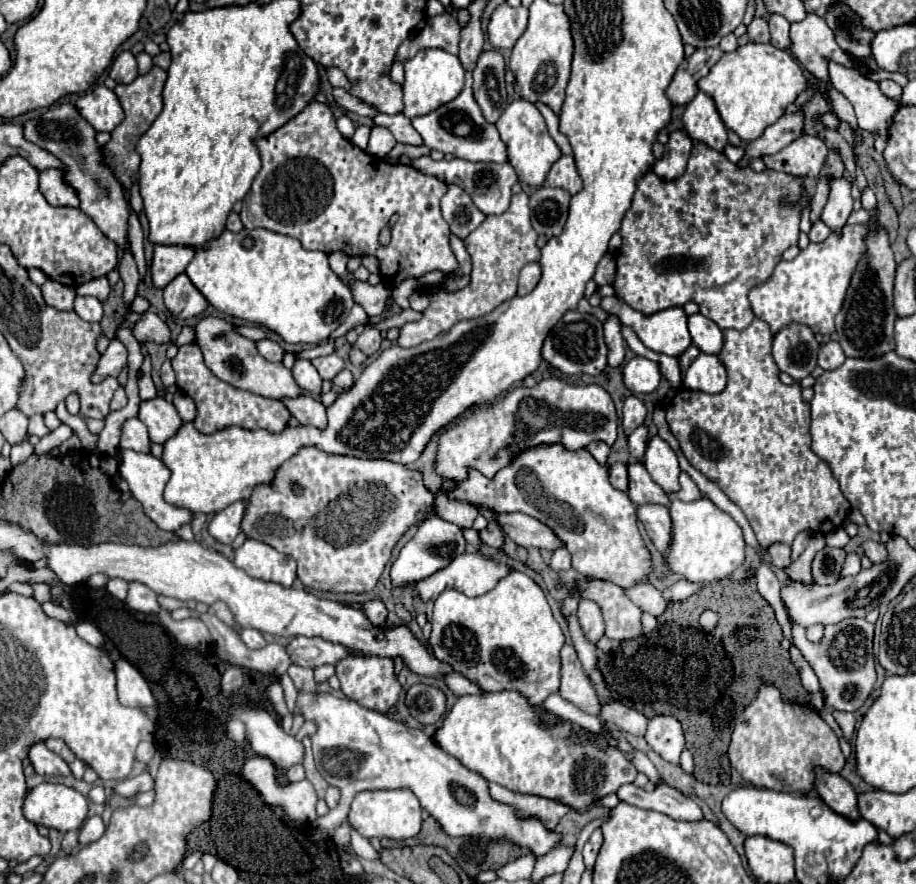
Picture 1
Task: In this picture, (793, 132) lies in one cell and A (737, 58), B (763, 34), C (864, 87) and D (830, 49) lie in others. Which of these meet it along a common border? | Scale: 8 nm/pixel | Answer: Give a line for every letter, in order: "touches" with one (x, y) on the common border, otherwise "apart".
A: touches (764, 130)
B: apart
C: apart
D: apart

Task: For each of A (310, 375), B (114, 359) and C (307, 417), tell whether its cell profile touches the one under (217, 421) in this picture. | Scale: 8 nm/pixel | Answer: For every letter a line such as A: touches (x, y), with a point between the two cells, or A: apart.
A: apart
B: apart
C: touches (286, 408)

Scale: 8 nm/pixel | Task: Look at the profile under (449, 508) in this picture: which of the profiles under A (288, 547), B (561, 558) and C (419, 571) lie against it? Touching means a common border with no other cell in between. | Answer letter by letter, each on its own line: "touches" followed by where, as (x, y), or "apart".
A: touches (435, 504)
B: apart
C: touches (449, 521)

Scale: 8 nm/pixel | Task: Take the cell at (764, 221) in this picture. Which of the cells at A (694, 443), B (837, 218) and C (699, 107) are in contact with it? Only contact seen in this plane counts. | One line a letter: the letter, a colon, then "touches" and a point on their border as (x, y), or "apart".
A: touches (738, 328)
B: apart
C: touches (707, 145)

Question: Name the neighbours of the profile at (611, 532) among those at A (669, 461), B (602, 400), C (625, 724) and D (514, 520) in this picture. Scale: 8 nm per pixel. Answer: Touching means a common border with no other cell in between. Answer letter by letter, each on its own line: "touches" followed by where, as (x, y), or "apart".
A: apart
B: touches (515, 457)
C: apart
D: touches (537, 520)

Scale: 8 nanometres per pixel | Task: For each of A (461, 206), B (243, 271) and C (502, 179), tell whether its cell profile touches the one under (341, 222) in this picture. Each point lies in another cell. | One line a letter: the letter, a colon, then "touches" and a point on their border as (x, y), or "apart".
A: touches (441, 211)
B: touches (287, 236)
C: touches (424, 173)

